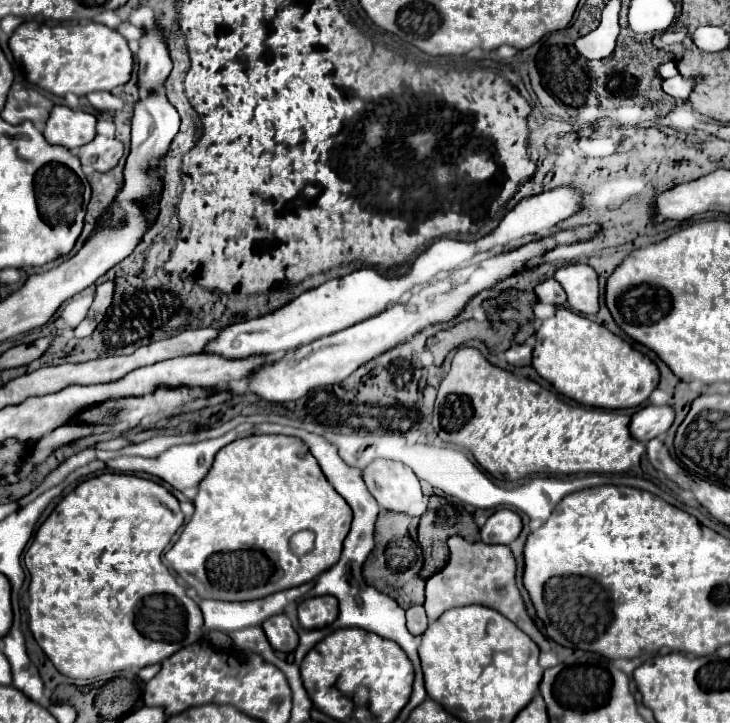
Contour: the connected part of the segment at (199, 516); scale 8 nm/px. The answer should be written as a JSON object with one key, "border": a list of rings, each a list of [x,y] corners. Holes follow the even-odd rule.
{"border":[[[248,436],[224,446],[198,486],[194,508],[178,542],[166,552],[166,560],[188,586],[196,588],[200,598],[212,600],[258,600],[314,580],[338,562],[352,520],[346,500],[322,476],[308,446],[294,436]],[[306,528],[316,532],[314,550],[306,556],[294,556],[288,540],[294,532]]]}

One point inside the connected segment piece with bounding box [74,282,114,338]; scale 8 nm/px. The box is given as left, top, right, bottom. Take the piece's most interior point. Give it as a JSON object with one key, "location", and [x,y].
{"location":[104,292]}

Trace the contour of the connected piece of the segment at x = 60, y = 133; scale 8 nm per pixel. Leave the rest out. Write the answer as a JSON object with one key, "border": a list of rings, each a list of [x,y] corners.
{"border":[[[54,106],[44,128],[44,136],[50,144],[64,148],[80,148],[96,136],[96,116],[66,106]]]}

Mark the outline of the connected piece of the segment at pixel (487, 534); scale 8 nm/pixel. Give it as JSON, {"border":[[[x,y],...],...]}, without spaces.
{"border":[[[514,510],[494,512],[482,528],[482,542],[486,544],[510,544],[518,538],[522,530],[522,520]]]}

